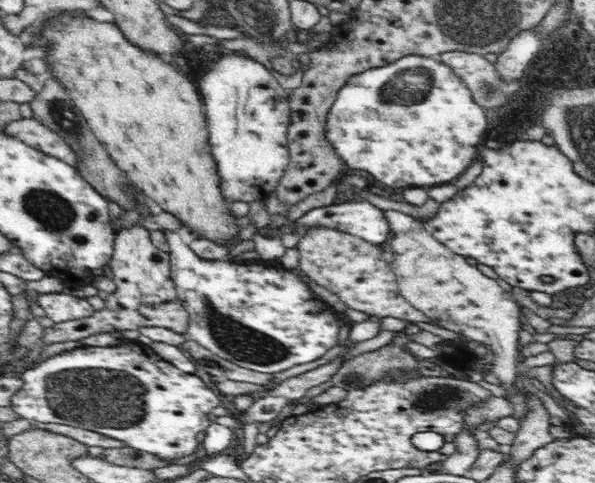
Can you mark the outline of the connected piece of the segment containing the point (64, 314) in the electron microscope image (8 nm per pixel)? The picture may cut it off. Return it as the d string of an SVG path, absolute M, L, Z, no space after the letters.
M63 292L40 294L36 301L54 323L81 320L94 315L94 307L88 300Z

